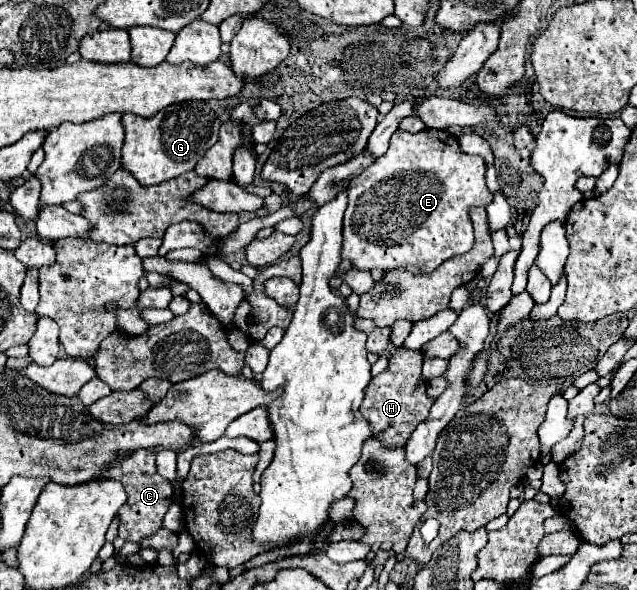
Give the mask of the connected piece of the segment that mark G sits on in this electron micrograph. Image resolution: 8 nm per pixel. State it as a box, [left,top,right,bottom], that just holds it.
[121,101,221,185]

